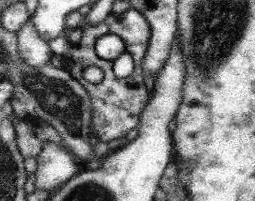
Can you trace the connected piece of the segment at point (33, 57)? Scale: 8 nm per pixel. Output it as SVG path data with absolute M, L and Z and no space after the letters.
M28 17L28 21L24 25L20 25L16 35L18 36L20 57L30 64L30 67L40 67L40 65L50 62L53 52L50 50L48 42L38 35L31 17Z

